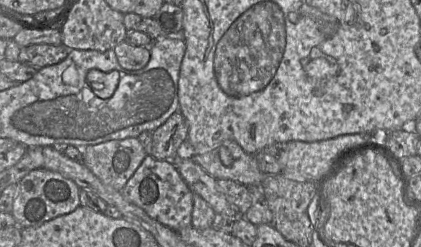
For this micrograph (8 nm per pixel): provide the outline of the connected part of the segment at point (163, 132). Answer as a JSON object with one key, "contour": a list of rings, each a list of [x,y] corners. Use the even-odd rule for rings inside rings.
{"contour":[[[178,109],[152,132],[152,147],[149,155],[157,160],[171,160],[181,144],[187,141],[187,136],[187,122]]]}

